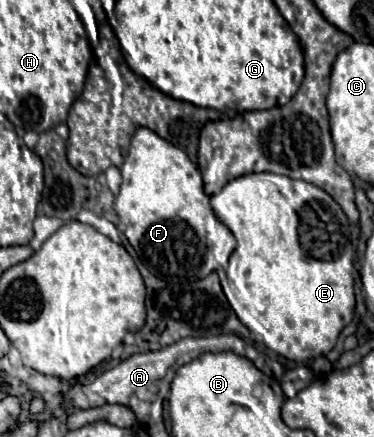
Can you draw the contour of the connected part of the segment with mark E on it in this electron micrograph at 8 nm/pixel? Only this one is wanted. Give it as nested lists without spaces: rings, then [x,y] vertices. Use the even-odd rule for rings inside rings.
[[[250,173],[226,183],[220,193],[212,195],[212,209],[238,241],[226,270],[232,289],[223,290],[239,320],[258,333],[268,349],[286,359],[306,361],[328,353],[340,331],[352,321],[356,305],[350,223],[340,205],[312,183],[274,173]]]

